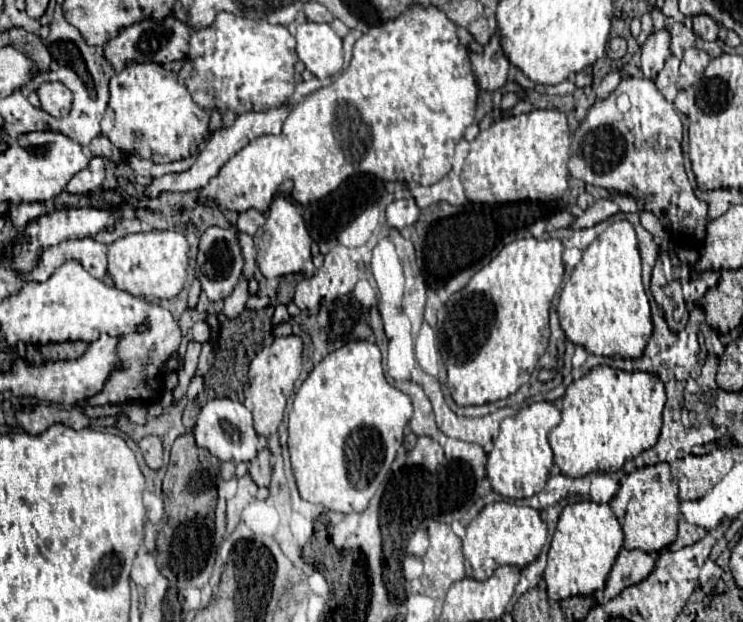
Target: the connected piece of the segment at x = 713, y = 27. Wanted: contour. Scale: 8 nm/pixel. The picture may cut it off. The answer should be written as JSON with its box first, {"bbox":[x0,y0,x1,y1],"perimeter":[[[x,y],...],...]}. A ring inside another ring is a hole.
{"bbox":[693,15,717,41],"perimeter":[[[693,15],[693,31],[705,39],[705,41],[715,41],[717,39],[717,23],[709,15]]]}

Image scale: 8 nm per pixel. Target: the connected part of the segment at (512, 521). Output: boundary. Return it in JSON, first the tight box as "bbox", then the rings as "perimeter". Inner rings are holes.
{"bbox":[463,501,547,581],"perimeter":[[[497,501],[485,505],[479,511],[479,515],[467,525],[467,533],[463,537],[463,555],[467,563],[473,567],[473,577],[477,581],[485,581],[499,565],[513,565],[521,569],[523,565],[535,561],[545,541],[547,541],[547,525],[539,517],[537,509]]]}

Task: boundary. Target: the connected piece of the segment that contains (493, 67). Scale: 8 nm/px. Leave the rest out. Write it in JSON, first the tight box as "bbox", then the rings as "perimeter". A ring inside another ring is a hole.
{"bbox":[471,33,509,91],"perimeter":[[[495,33],[491,37],[489,45],[483,49],[483,53],[477,57],[477,61],[471,61],[471,65],[473,65],[473,73],[475,73],[481,89],[495,91],[505,85],[509,61],[501,49],[499,33]]]}

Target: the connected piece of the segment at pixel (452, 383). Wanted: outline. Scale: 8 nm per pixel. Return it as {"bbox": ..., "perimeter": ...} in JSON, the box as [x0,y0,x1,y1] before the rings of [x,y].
{"bbox":[439,239,563,405],"perimeter":[[[517,239],[507,243],[495,259],[477,271],[465,289],[447,301],[447,319],[439,331],[441,355],[447,367],[447,387],[457,405],[483,405],[513,395],[529,381],[531,369],[549,341],[549,307],[563,281],[563,245],[559,239]]]}

